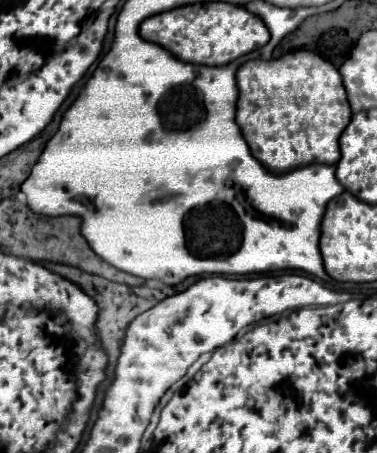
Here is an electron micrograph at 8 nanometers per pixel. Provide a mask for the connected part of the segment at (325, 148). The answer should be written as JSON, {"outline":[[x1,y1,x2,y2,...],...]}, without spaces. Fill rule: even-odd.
{"outline":[[304,49,270,61,252,59,238,69,236,83,240,89,236,123,252,155,266,169,288,173,310,163,338,163,338,139,350,123,352,109,340,73,330,61]]}

